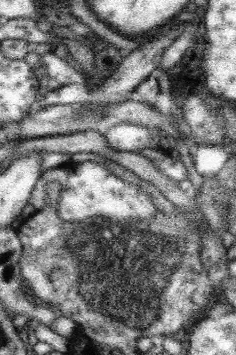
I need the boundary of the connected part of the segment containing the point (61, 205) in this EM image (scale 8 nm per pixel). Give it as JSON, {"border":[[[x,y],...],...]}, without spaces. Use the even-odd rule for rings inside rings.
{"border":[[[69,161],[59,167],[44,170],[26,200],[27,204],[33,206],[36,210],[43,208],[46,204],[45,186],[47,181],[55,181],[60,184],[60,198],[56,199],[54,207],[58,215],[67,222],[79,222],[90,217],[128,222],[131,220],[147,220],[156,215],[156,206],[151,197],[139,185],[135,186],[123,182],[104,164],[90,161],[83,163]]]}

